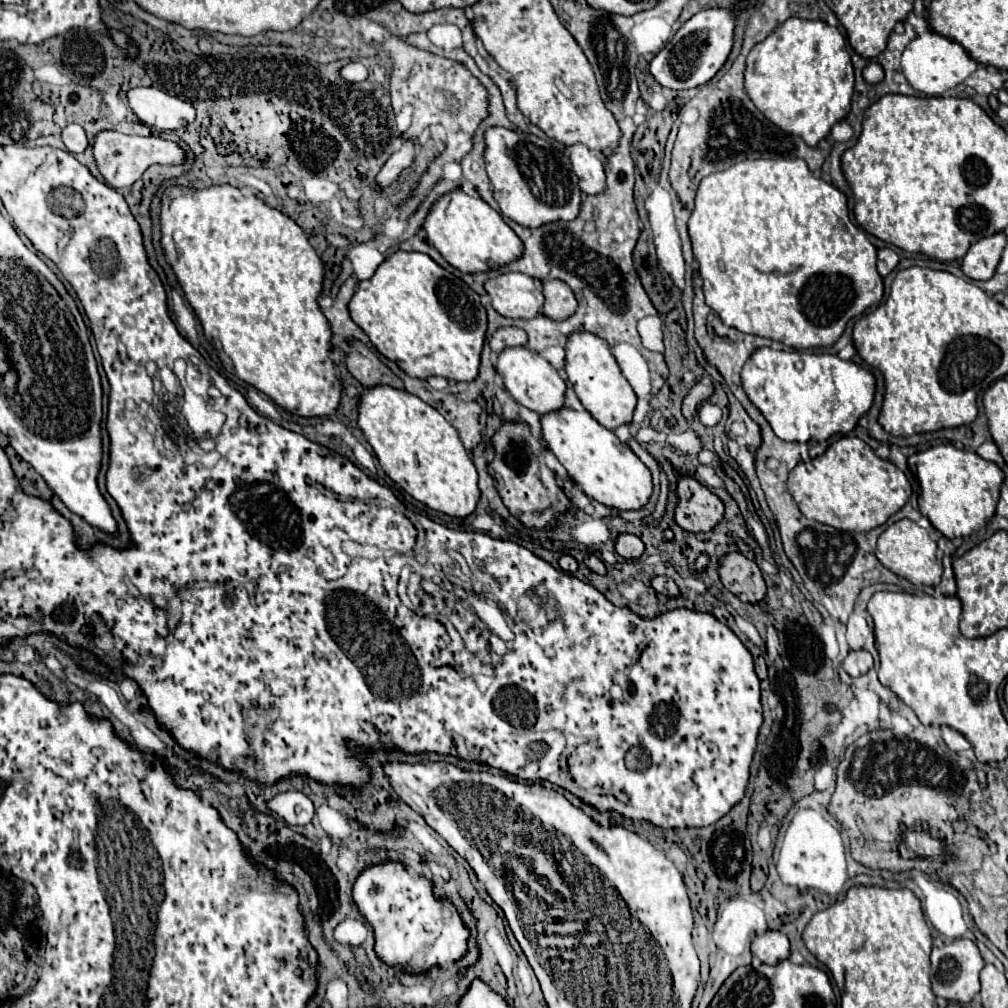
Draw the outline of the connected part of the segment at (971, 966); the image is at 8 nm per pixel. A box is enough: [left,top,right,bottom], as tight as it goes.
[932,939,984,1003]

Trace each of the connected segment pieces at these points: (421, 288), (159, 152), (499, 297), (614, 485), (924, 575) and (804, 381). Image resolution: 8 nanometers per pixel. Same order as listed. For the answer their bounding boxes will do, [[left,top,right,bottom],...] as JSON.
[[348,251,488,381],[94,131,188,189],[484,273,544,319],[540,407,652,511],[876,519,942,585],[742,347,874,441]]

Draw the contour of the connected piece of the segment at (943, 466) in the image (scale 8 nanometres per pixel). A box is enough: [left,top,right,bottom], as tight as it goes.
[909,443,1004,539]

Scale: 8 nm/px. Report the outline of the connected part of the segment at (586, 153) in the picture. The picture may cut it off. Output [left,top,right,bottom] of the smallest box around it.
[566,145,606,195]

